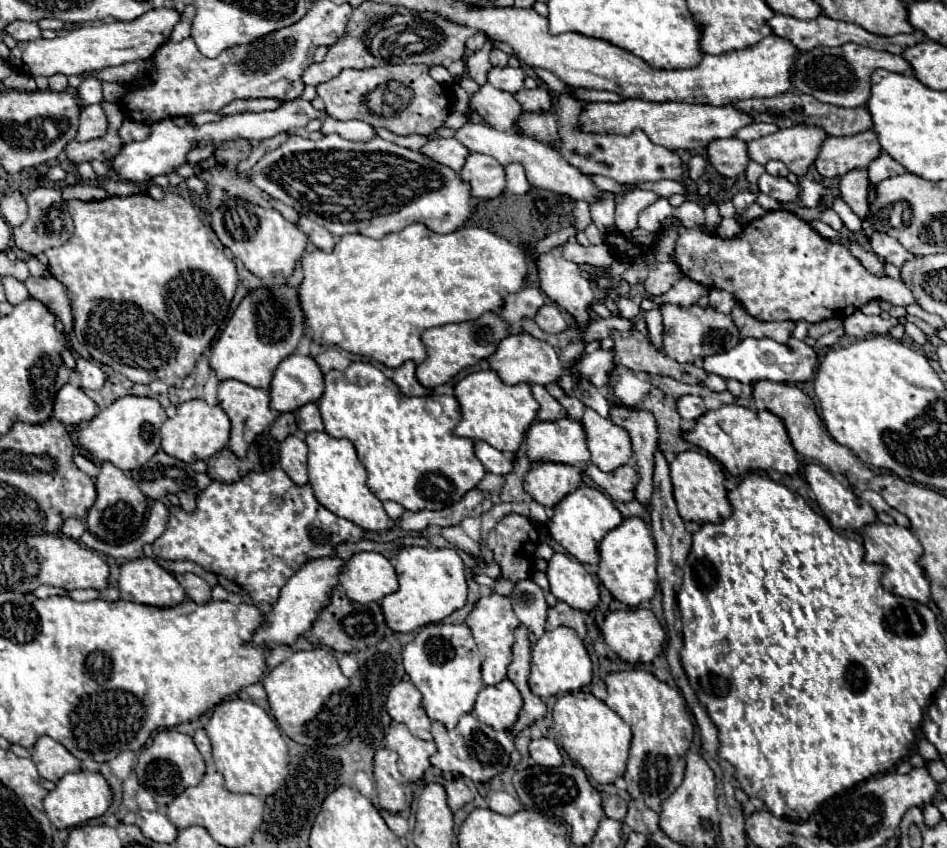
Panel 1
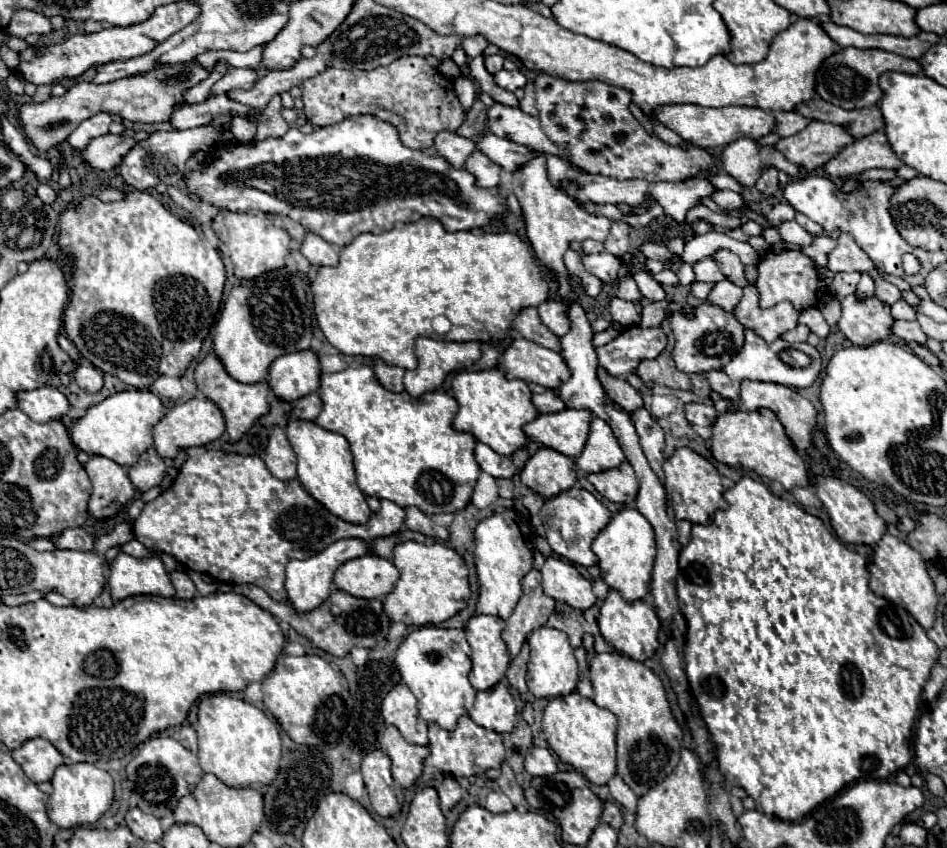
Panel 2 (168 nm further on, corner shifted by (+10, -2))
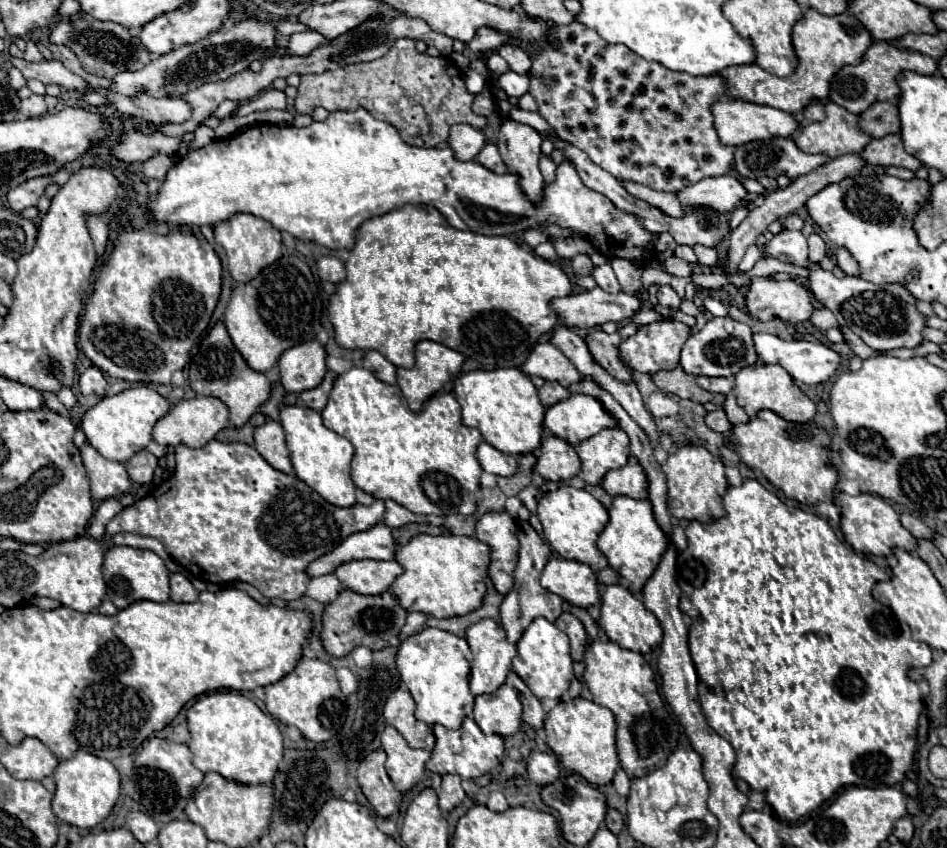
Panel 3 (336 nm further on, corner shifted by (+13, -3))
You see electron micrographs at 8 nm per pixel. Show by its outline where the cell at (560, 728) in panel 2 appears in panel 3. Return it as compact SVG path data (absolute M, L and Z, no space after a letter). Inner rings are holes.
M576 697L570 701L560 701L544 719L546 743L556 753L560 763L582 775L588 783L602 787L608 785L620 767L616 753L616 723L610 709L596 705L594 701Z

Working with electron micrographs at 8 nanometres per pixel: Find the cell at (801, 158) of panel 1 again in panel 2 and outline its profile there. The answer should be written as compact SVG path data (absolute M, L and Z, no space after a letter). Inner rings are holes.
M811 120L801 132L789 138L779 138L773 148L799 168L815 170L849 142L853 142L853 138L845 134L841 126Z

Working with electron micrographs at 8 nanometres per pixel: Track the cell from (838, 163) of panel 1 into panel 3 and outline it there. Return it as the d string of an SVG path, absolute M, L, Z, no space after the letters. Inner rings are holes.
M886 135L882 139L872 139L866 149L862 151L862 157L866 159L868 165L896 165L896 167L906 167L910 171L916 171L922 167L922 163L904 151L904 143L900 135Z

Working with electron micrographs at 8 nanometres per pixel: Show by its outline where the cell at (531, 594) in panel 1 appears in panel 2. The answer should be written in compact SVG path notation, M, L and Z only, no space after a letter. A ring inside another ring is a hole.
M525 642L519 656L513 660L513 666L507 670L507 678L509 678L509 684L515 686L521 694L521 700L527 702L527 684L525 684L525 672L527 672L527 662L529 662L529 644Z

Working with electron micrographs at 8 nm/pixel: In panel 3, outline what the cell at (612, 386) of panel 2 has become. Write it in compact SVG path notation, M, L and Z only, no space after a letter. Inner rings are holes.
M630 321L612 335L598 329L586 337L586 345L590 347L590 353L594 355L596 363L606 367L606 371L610 371L616 379L632 381L632 369L620 359L620 343L626 341L628 337L632 337L638 329L640 329L640 325Z

